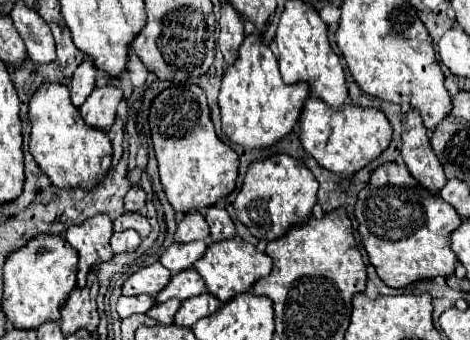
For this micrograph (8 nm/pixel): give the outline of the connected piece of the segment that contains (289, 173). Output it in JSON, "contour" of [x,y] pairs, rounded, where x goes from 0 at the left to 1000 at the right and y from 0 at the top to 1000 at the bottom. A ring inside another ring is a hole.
{"contour":[[[596,453],[587,471],[549,471],[532,482],[519,524],[519,547],[502,576],[502,635],[515,659],[528,665],[528,676],[545,700],[583,706],[604,694],[617,665],[651,653],[672,600],[672,565],[677,535],[647,476],[613,453]]]}

